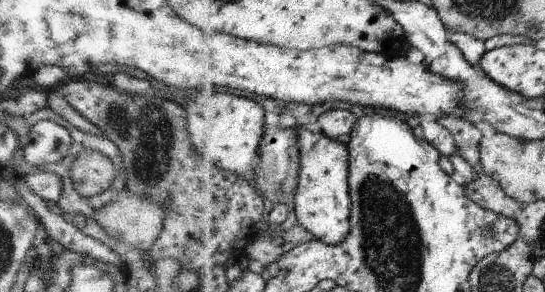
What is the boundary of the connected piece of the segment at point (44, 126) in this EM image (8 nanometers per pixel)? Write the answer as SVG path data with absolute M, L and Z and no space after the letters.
M43 119L32 127L24 147L24 159L36 167L65 161L72 136L64 124Z

